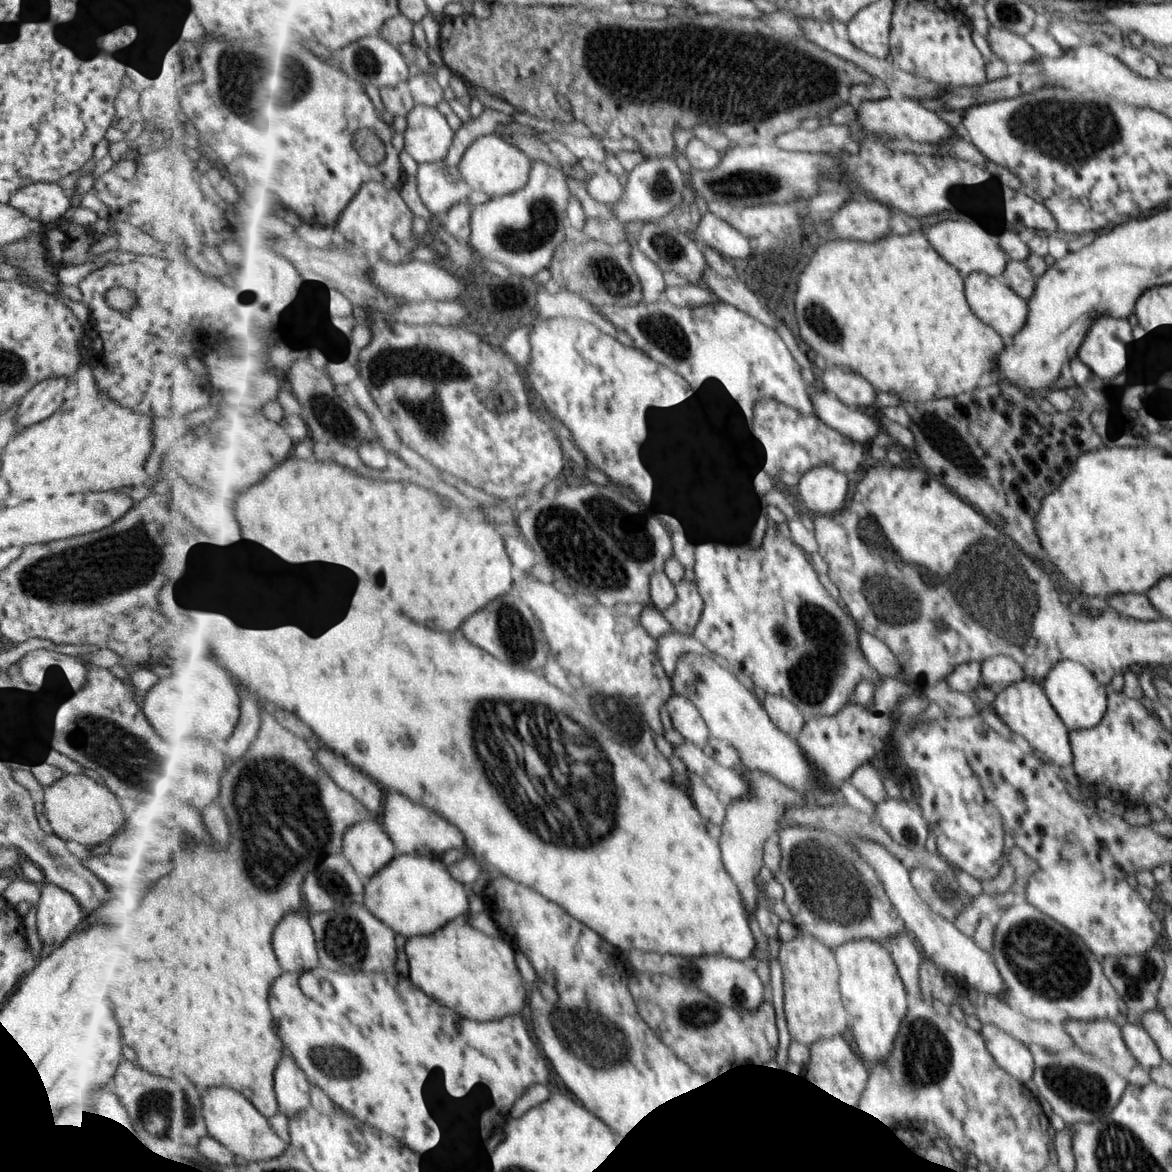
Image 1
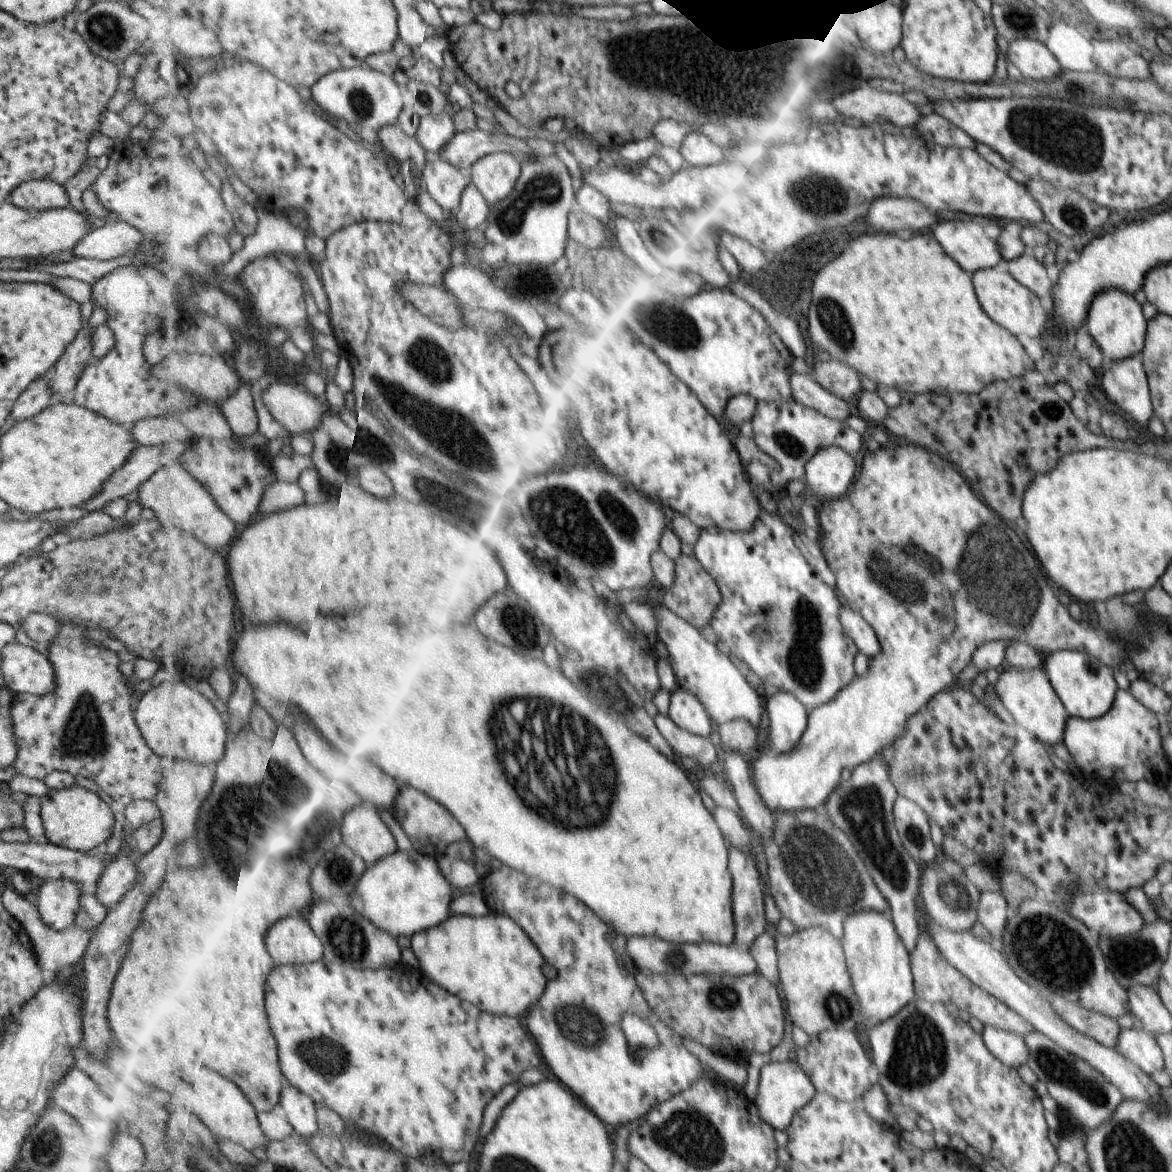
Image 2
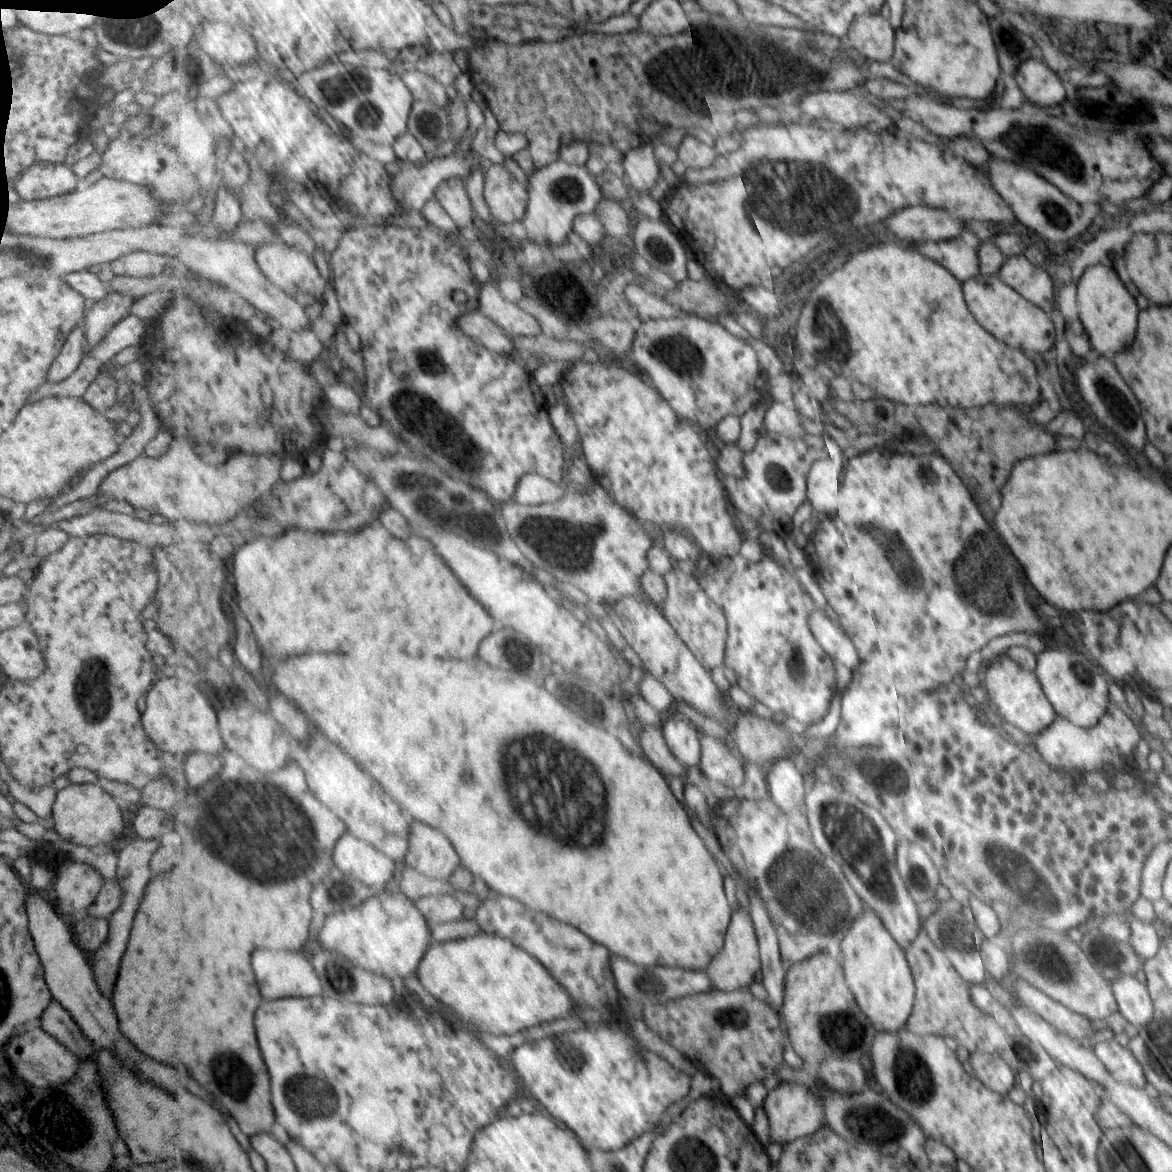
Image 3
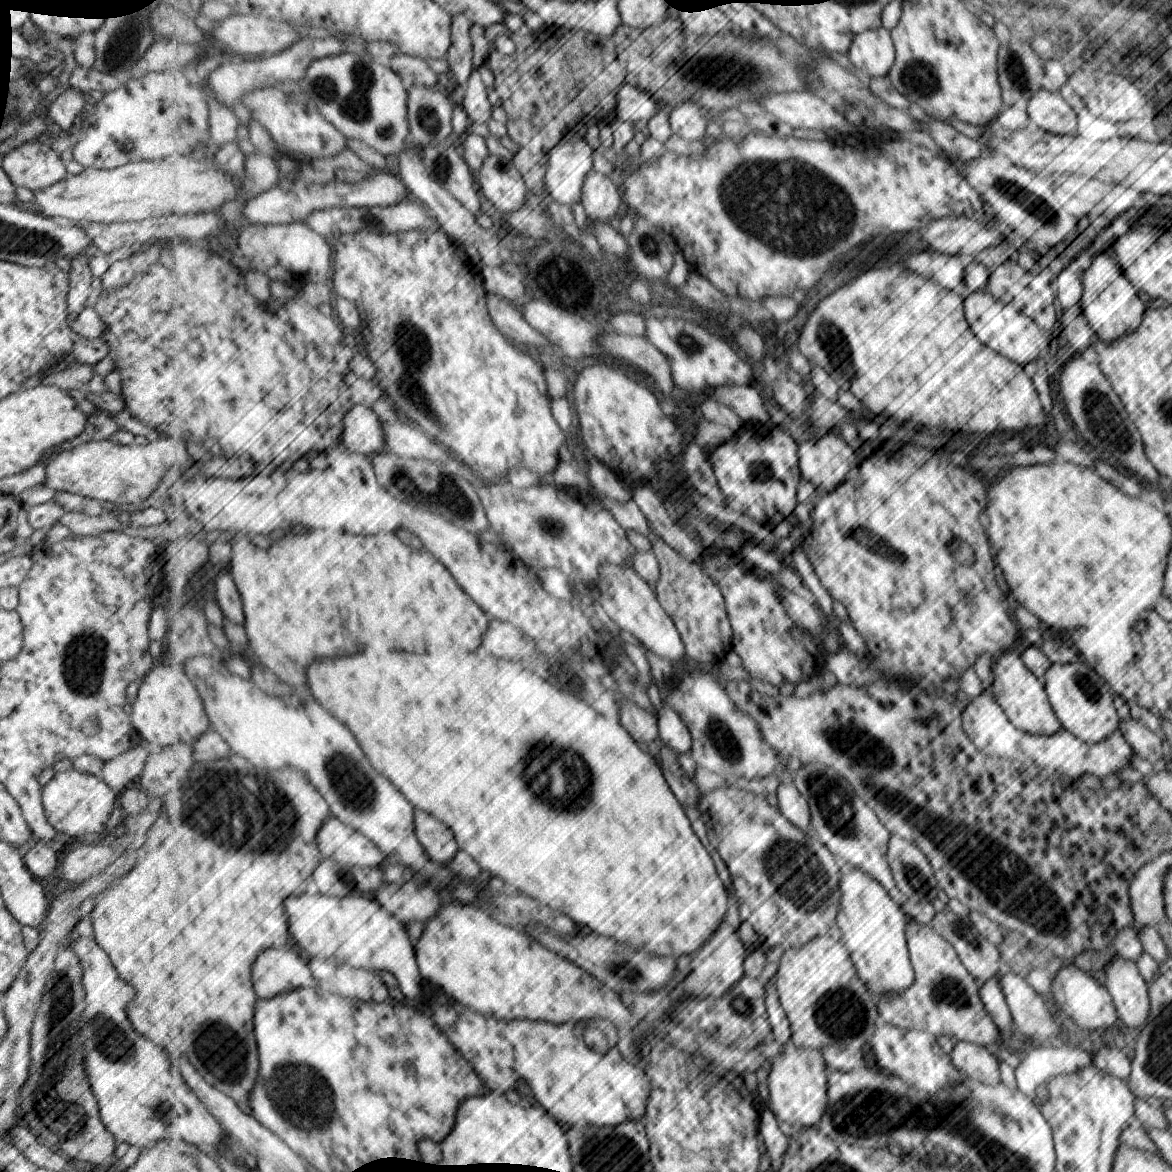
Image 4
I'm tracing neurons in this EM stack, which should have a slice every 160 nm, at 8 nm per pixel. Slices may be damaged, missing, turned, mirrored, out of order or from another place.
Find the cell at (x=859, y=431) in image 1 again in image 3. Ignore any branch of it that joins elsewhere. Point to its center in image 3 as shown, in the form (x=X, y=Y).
(x=781, y=419)

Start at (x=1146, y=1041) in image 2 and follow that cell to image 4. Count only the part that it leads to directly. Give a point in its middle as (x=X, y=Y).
(x=1087, y=1110)

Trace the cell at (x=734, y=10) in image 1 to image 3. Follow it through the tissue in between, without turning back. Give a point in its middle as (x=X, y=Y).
(x=667, y=15)

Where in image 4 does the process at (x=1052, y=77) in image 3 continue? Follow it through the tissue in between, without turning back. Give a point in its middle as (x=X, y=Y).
(x=1046, y=110)

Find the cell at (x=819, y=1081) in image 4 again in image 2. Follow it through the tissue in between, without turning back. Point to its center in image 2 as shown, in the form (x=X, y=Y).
(x=785, y=1088)

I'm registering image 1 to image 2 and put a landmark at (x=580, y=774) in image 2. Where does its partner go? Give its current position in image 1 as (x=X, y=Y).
(x=576, y=783)

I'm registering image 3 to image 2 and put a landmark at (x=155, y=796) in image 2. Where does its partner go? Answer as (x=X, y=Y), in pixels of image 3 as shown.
(x=165, y=790)

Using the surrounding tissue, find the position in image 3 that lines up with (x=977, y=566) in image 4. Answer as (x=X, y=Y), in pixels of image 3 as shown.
(x=973, y=555)

